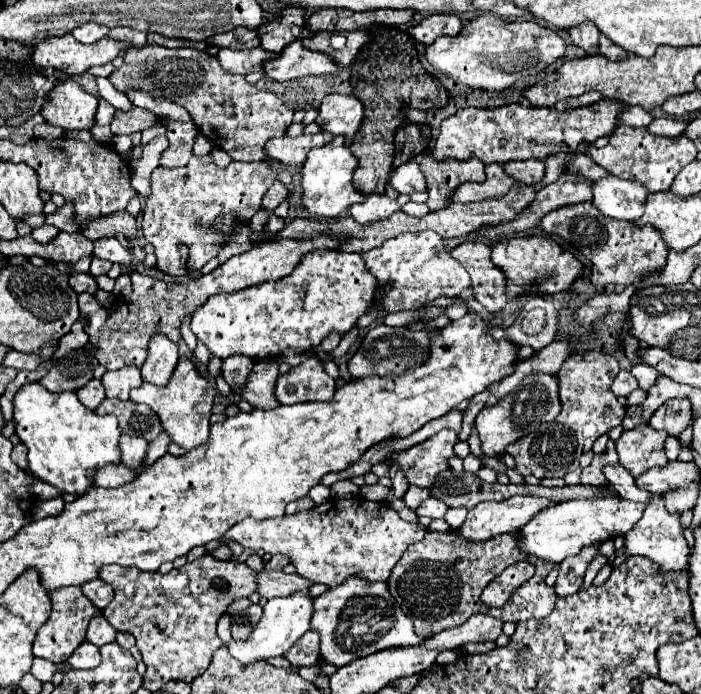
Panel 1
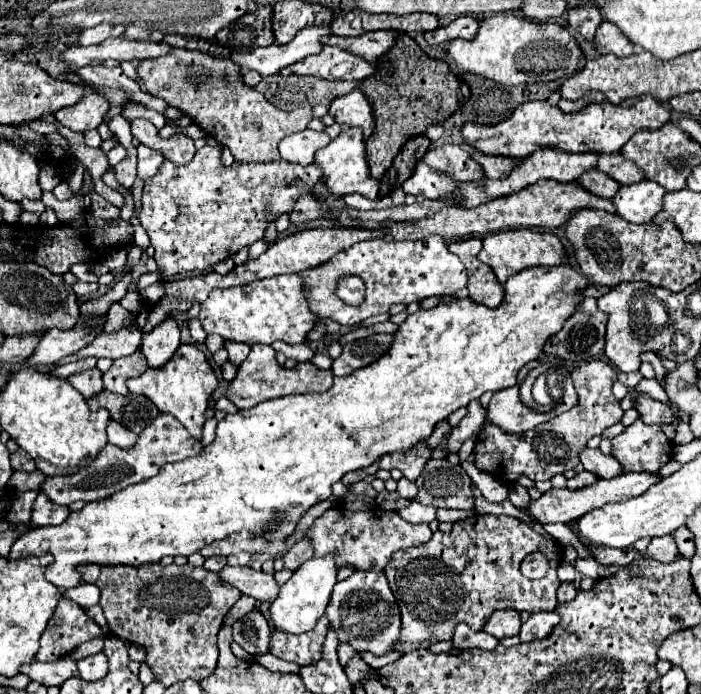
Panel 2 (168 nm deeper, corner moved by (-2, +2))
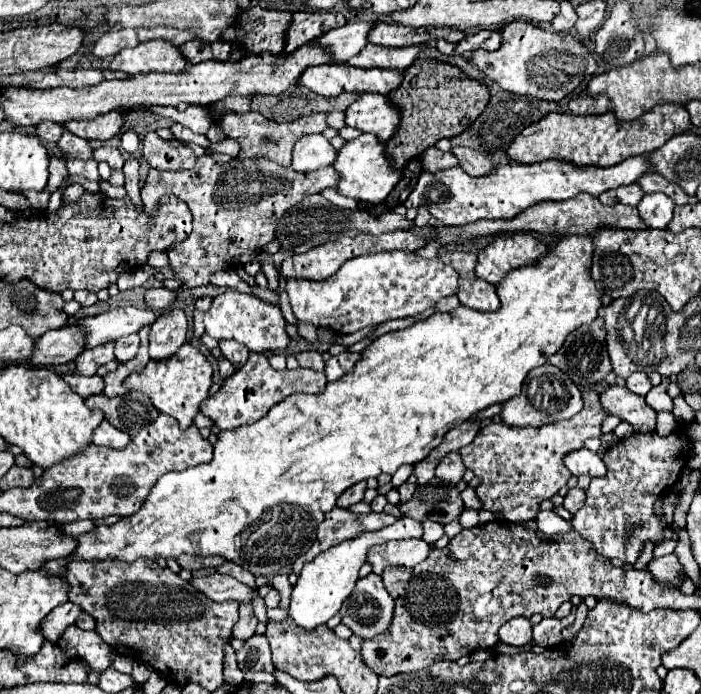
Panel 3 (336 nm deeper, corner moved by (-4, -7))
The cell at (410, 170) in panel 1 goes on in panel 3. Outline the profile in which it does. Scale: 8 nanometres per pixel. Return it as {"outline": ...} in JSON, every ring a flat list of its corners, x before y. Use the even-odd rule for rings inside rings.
{"outline":[[630,157,614,167,580,167,566,161,542,161,534,165,506,163,498,165,492,173,482,177,470,177,462,167,448,167,438,173,422,173,416,187,406,199,406,207,424,207,444,225,468,225,478,219,514,219,524,209,540,201,564,201,578,193,590,193,598,197,604,191,618,189,622,185,636,183,642,175,650,173,650,161,646,157]]}

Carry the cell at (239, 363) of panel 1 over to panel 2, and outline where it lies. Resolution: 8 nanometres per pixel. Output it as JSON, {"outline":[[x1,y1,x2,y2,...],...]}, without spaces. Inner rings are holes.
{"outline":[[226,342,224,348,228,350,230,362,232,362,234,366,240,366,240,364,246,360,248,352,250,352,250,346,248,346,248,344,238,344,238,342]]}

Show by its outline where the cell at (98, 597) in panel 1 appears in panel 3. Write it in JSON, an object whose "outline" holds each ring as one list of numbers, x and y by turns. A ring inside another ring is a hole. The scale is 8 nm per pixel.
{"outline":[[68,601,68,603,64,603,64,605,60,605,58,609,54,609,54,611,40,623,40,631,38,631,38,633,42,633,44,639,56,643,56,641,60,639,60,635,66,631,66,627,70,627,80,613,82,613,82,609,80,609,78,605,74,605,74,603]]}

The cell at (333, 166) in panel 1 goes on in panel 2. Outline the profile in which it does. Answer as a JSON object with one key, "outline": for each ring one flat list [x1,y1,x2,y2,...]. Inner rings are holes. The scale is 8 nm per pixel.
{"outline":[[346,128,340,132,328,146,320,148,316,152,316,164,322,170,322,182,330,190,334,198,342,198,346,194,362,194,368,200,376,200,378,196,378,182,370,176,368,164,366,164,366,152,364,152,364,138,360,130,356,128]]}

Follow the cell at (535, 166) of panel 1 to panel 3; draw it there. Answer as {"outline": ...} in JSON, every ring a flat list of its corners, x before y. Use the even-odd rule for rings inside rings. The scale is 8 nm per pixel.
{"outline":[[452,147,452,153,458,157,460,167,468,175,472,175,472,177,486,175,486,171,492,171,494,169,490,165,490,161,482,153,478,153,478,151,472,151,472,149,466,149,466,147]]}

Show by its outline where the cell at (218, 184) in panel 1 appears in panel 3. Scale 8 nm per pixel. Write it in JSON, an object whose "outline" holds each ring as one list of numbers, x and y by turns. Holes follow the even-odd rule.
{"outline":[[202,155,196,159,192,169,150,169,142,187,142,203,146,213,154,215,158,209,158,199,172,193,190,207,194,229,188,239,168,251,168,257,176,279,184,281,186,287,200,287,208,285,210,275,216,271,238,269,248,261,254,261,262,247,274,239,278,219,294,207,294,203,300,203,306,195,318,193,326,187,336,187,338,179,340,175,332,165,298,173,292,167,284,169,264,157,232,159,226,165,218,165,210,155]]}

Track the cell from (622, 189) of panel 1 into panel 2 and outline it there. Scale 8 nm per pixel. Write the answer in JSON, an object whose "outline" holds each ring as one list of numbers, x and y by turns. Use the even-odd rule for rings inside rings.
{"outline":[[640,180,636,184,624,184,620,190,610,198,616,206,618,216,628,222,644,224,654,218,654,214,662,208,664,188,656,186,656,182]]}

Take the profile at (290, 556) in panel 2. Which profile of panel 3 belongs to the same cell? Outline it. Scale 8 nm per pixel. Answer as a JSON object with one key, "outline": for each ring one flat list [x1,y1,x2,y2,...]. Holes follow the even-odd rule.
{"outline":[[334,507,334,511,326,513,326,519,320,523,318,527,318,537,312,543,312,547,300,555,294,561,294,573,298,575,304,567,304,563,308,563,310,559,314,559,318,553,322,553,326,547,338,545,346,539,352,539,356,535,360,535,362,531,378,531,386,525,396,523,398,519,388,515,388,513,368,513,368,515,354,515,348,509,340,509]]}

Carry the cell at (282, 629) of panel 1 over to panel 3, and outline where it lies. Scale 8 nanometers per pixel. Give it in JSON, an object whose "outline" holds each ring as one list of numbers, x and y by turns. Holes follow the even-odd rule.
{"outline":[[402,517,402,519,398,519,398,523,394,523,390,527,382,527,380,531,372,531,372,533,364,531,350,541,342,541,342,543,322,551,318,557,314,557,310,563,306,563,298,575,298,581,292,589,290,617,302,629,314,629,318,625,324,625,330,617,334,617,340,611,344,599,352,593,352,589,358,581,358,571,366,563,366,553,370,551,370,547,382,545,392,539,414,539,420,535,422,535,422,525,416,519]]}

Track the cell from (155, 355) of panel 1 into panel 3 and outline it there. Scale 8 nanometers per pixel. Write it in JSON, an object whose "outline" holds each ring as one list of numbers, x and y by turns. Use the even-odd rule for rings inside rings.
{"outline":[[172,309,156,319,150,327,150,357,168,359,174,355,186,341,188,321,182,309]]}

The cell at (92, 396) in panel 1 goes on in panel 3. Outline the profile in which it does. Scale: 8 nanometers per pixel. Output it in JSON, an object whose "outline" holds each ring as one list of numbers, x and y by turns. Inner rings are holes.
{"outline":[[70,373,64,375,64,381,70,385,70,389,74,393,78,393,80,397,90,397,94,393,100,393,104,389,104,381,100,375,92,375,92,377,84,377,78,373]]}

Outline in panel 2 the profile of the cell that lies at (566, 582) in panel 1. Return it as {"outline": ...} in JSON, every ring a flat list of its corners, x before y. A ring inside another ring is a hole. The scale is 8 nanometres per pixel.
{"outline":[[562,582,558,588,558,602,570,602,576,596,576,588,572,582]]}

